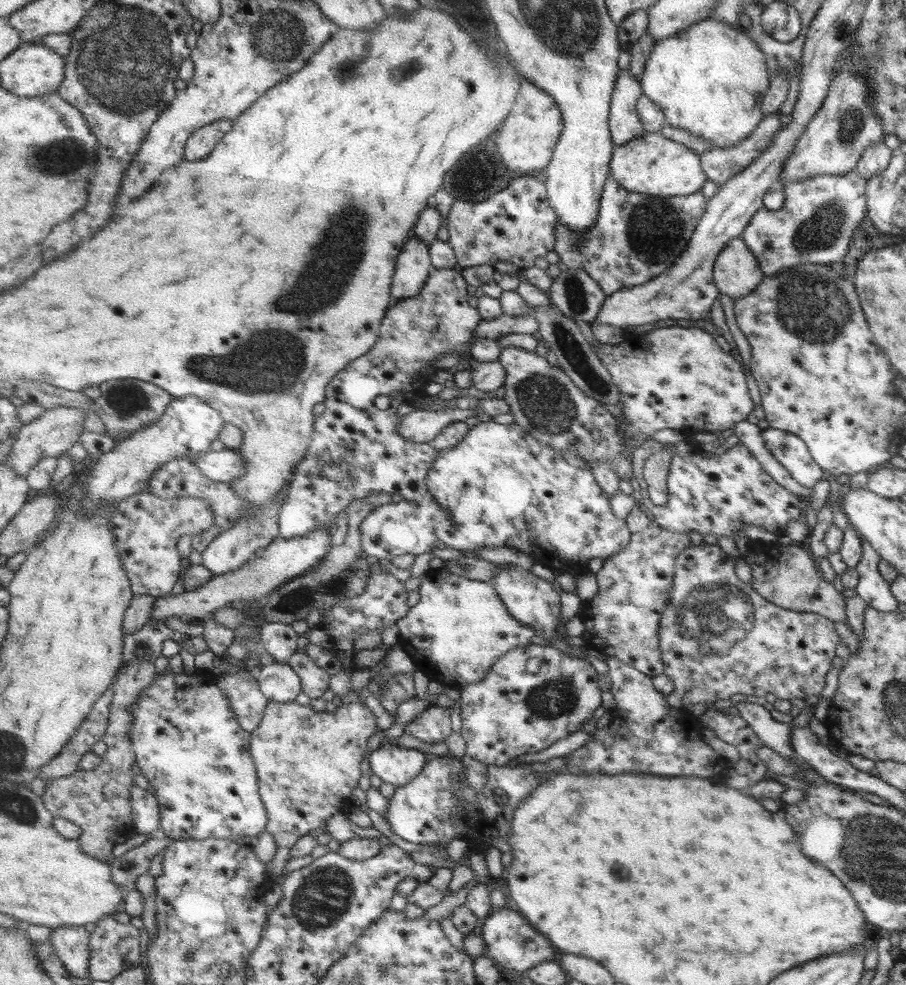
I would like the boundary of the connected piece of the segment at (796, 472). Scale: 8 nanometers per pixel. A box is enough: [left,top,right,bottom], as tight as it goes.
[761,427,821,490]

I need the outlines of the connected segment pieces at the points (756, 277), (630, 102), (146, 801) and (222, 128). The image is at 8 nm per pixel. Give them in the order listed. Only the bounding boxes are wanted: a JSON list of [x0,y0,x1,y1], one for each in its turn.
[[712,238,764,300],[610,70,645,146],[133,790,161,834],[186,119,233,162]]

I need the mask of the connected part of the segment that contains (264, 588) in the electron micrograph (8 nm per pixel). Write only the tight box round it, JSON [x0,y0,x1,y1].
[153,529,333,622]

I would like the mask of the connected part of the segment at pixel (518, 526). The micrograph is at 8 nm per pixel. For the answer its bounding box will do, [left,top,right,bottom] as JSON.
[428,421,632,575]

